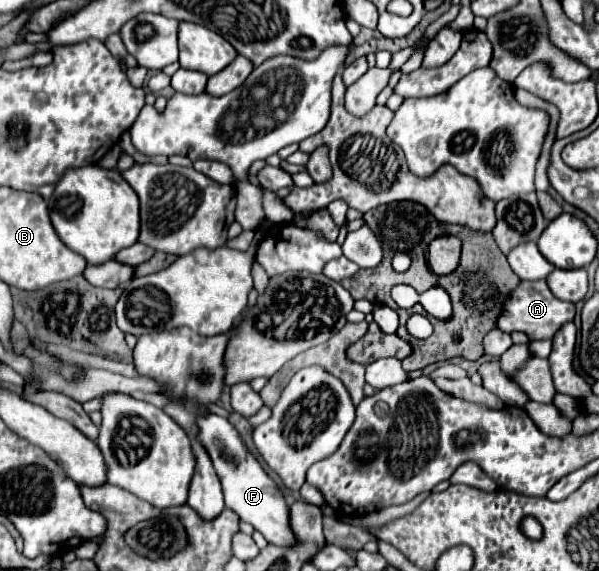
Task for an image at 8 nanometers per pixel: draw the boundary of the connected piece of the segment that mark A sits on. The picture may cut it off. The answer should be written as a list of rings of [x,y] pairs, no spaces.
[[[520,280],[520,284],[508,296],[504,310],[496,320],[496,328],[508,334],[516,330],[524,332],[530,340],[552,340],[560,326],[570,320],[574,320],[574,304],[558,300],[546,286],[546,280]]]

